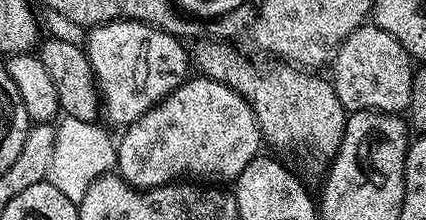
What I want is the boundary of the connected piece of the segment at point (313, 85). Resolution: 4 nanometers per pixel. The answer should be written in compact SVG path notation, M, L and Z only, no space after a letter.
M203 42L195 52L195 68L200 75L208 80L223 82L238 92L251 106L257 116L257 124L266 145L274 144L277 148L305 148L305 160L311 167L328 165L337 155L341 146L341 136L345 132L347 113L335 94L332 83L325 80L313 70L306 70L288 62L269 62L273 64L256 64L240 56L229 42Z

